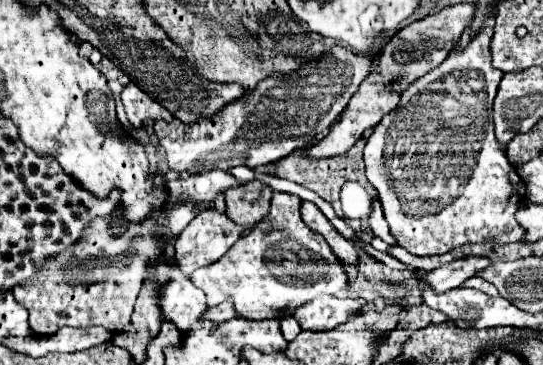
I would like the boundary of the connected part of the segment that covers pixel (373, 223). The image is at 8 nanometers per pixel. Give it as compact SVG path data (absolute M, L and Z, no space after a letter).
M374 195L374 205L372 205L372 211L370 211L370 217L368 217L368 223L370 223L370 229L376 237L380 237L382 241L386 241L388 245L398 245L396 239L392 237L390 229L388 229L388 223L384 221L384 211L380 209L380 201L378 197Z

